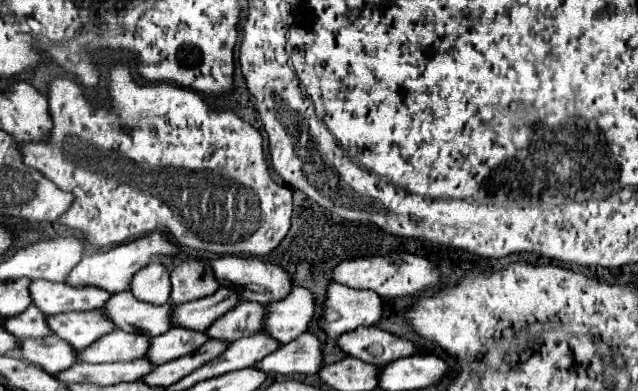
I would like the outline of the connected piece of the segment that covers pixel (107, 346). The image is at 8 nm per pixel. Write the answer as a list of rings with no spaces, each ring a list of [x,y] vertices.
[[[110,332],[80,352],[80,362],[128,362],[144,358],[148,352],[148,336],[136,332]]]

